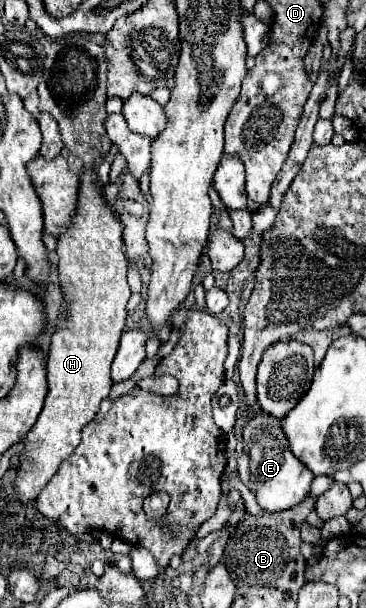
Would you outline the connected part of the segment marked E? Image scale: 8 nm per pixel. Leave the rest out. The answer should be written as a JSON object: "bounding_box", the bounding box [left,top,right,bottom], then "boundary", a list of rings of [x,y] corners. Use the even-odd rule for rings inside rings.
{"bounding_box":[238,411,314,513],"boundary":[[[264,411],[256,413],[256,417],[250,417],[244,427],[244,453],[238,457],[238,473],[242,483],[256,493],[258,505],[270,513],[290,509],[304,501],[314,479],[312,471],[300,465],[300,459],[296,459],[296,455],[288,449],[282,421]]]}

